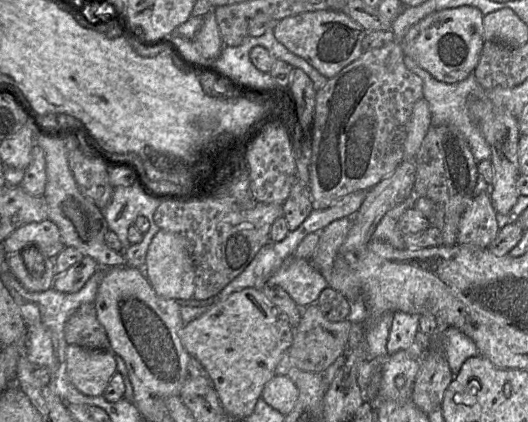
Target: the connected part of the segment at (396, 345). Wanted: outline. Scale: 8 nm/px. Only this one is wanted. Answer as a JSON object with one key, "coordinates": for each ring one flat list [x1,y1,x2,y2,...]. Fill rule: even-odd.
{"coordinates":[[402,311,393,313,393,321,387,343,388,354,404,350,416,358,422,358,425,352,415,339,419,330,420,317,418,314,409,314]]}

